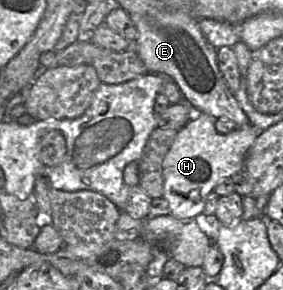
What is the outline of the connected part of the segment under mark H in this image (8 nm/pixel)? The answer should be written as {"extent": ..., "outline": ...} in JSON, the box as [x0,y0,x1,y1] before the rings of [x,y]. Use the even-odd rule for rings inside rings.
{"extent":[163,110,260,219],"outline":[[[194,110],[193,118],[178,131],[163,160],[163,198],[168,201],[170,215],[178,219],[195,218],[203,212],[206,197],[211,191],[214,191],[215,186],[221,180],[231,178],[235,173],[244,169],[247,153],[260,133],[260,130],[249,123],[237,127],[228,134],[220,134],[215,128],[215,120],[216,118],[211,115],[202,112],[195,112]],[[193,190],[197,190],[200,193],[201,200],[195,202],[186,197]]]}

